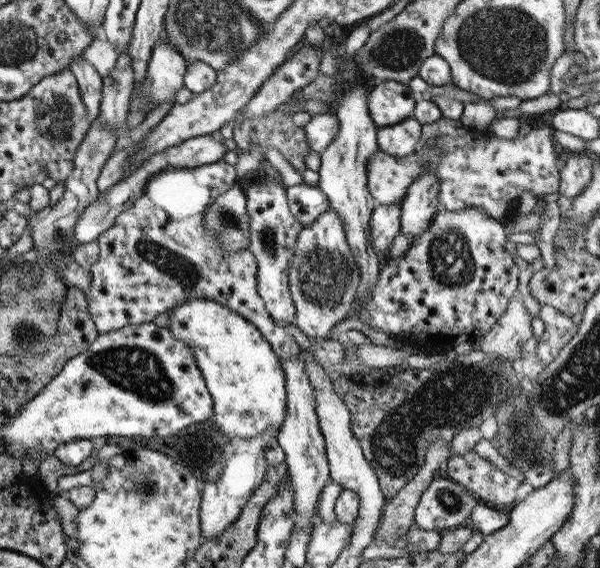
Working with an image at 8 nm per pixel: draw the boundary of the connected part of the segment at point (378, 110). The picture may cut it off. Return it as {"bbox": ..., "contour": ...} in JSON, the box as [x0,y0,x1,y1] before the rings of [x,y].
{"bbox":[366,80,416,127],"contour":[[[388,80],[377,82],[366,98],[371,123],[384,127],[411,117],[416,95],[406,83]]]}

